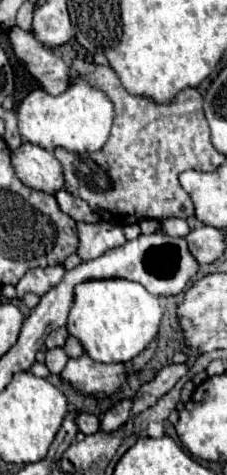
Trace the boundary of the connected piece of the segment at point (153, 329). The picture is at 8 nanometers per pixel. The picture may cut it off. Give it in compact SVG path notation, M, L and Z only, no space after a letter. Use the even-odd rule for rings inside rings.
M85 281L75 287L75 303L67 319L67 331L83 345L93 361L129 363L157 337L161 317L163 307L159 297L135 281Z

